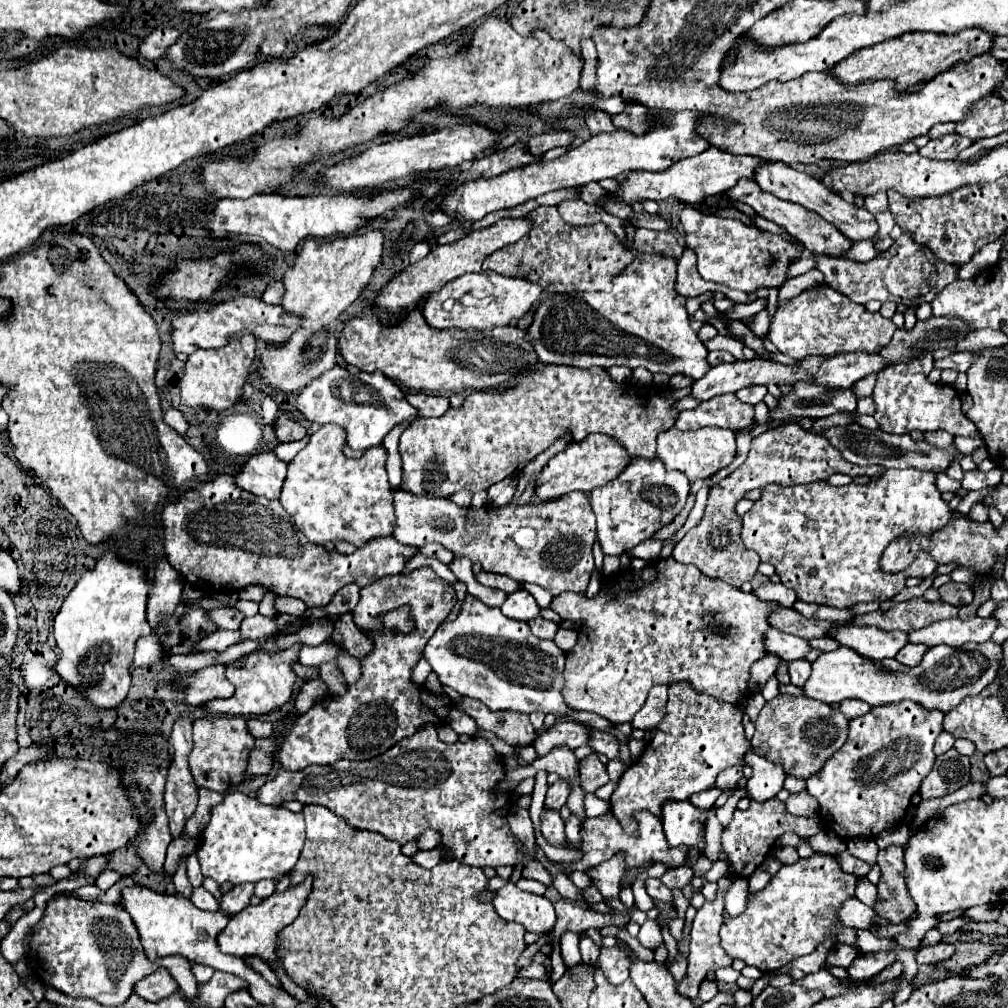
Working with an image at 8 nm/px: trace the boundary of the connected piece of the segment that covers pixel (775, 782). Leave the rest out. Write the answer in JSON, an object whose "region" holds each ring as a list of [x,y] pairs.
{"region":[[[752,750],[746,754],[746,764],[754,770],[752,778],[746,784],[748,796],[756,802],[764,802],[768,798],[774,798],[782,786],[784,786],[784,770],[780,768],[780,764],[774,764],[758,754],[754,754]]]}

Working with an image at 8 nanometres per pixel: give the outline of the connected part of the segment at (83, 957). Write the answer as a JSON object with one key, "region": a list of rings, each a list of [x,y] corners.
{"region":[[[70,892],[52,898],[40,922],[32,928],[28,964],[34,974],[56,990],[72,998],[92,998],[100,1004],[116,1006],[128,1000],[132,986],[156,968],[166,968],[188,998],[196,998],[196,978],[186,958],[160,958],[150,962],[142,950],[136,926],[126,910],[114,904],[86,902]]]}

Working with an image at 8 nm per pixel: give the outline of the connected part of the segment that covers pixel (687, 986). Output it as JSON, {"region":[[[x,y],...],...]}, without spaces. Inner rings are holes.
{"region":[[[720,878],[718,880],[718,898],[714,902],[706,902],[698,912],[696,912],[696,918],[692,922],[692,932],[690,932],[690,954],[688,954],[688,970],[686,970],[686,976],[684,980],[678,984],[678,992],[686,998],[696,998],[698,996],[698,986],[700,982],[704,980],[706,972],[708,970],[718,970],[720,966],[730,966],[732,964],[732,958],[724,952],[724,948],[720,946],[720,936],[718,936],[718,930],[724,922],[724,892],[726,888],[730,886],[732,882],[728,878]]]}

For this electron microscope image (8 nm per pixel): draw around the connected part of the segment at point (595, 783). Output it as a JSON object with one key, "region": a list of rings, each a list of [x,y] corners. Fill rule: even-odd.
{"region":[[[590,754],[580,760],[580,784],[584,792],[596,792],[600,786],[608,782],[608,774],[604,764],[598,760],[598,754]]]}

